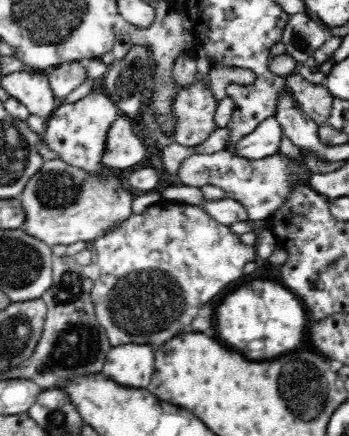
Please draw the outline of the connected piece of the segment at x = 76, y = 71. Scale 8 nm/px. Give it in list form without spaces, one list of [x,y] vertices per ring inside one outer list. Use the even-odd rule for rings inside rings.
[[[62,63],[46,72],[50,88],[56,99],[62,101],[87,79],[84,63]]]

